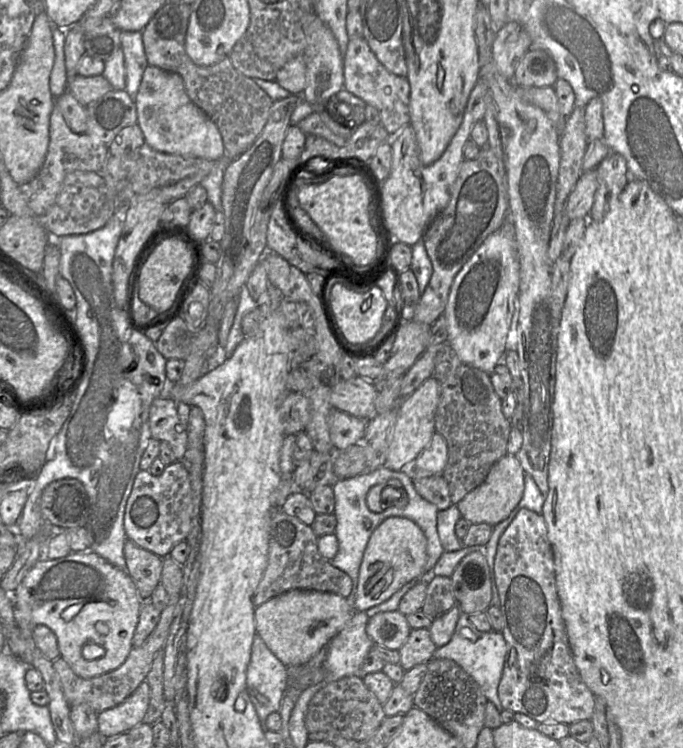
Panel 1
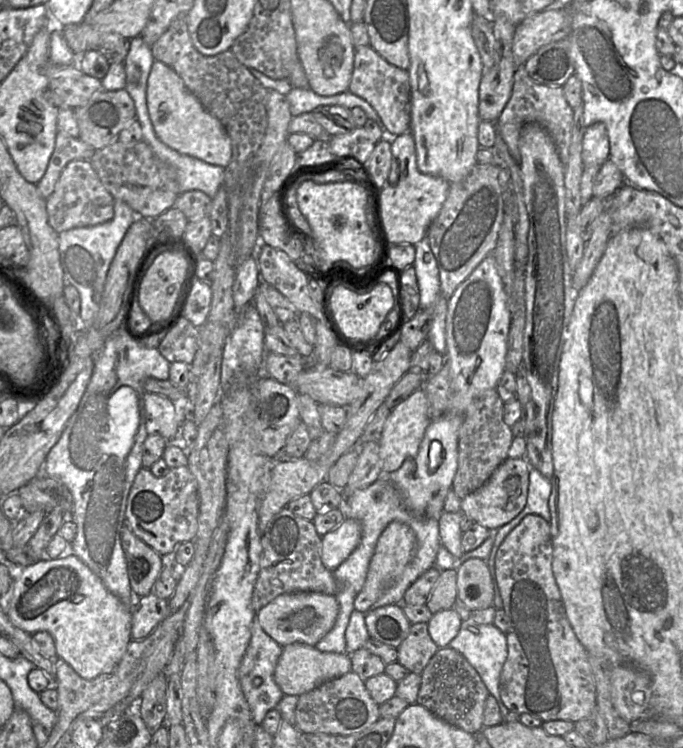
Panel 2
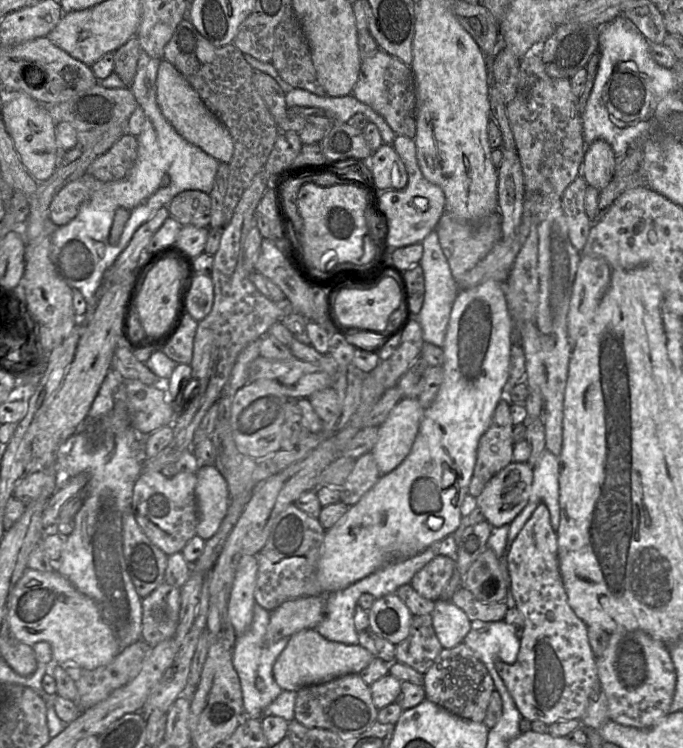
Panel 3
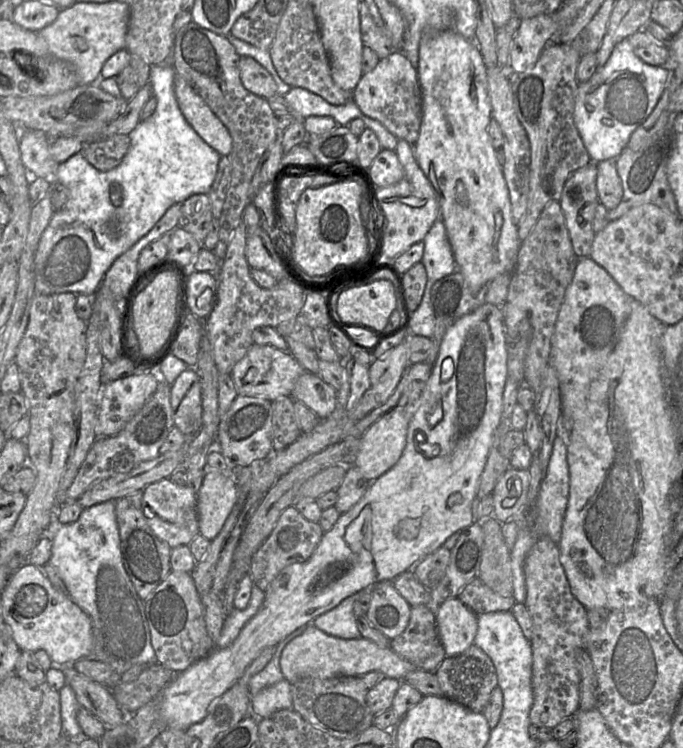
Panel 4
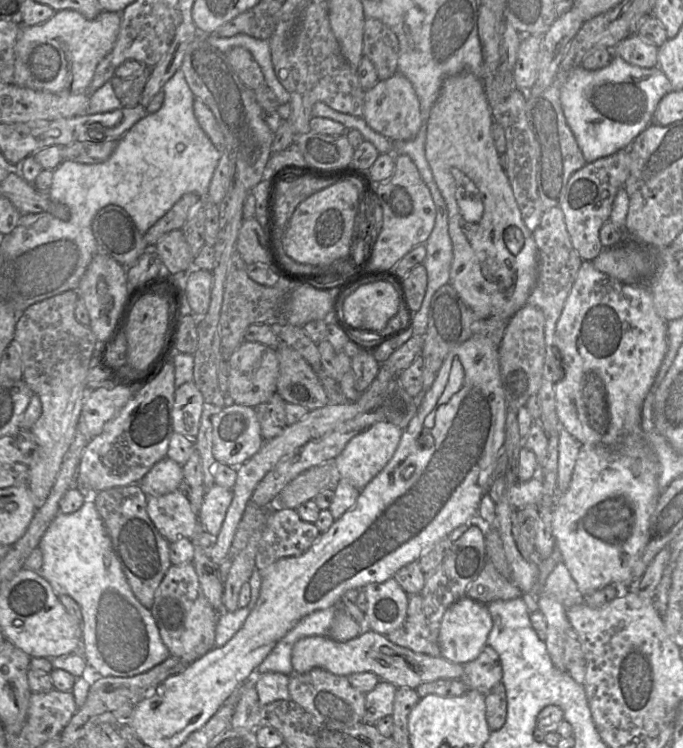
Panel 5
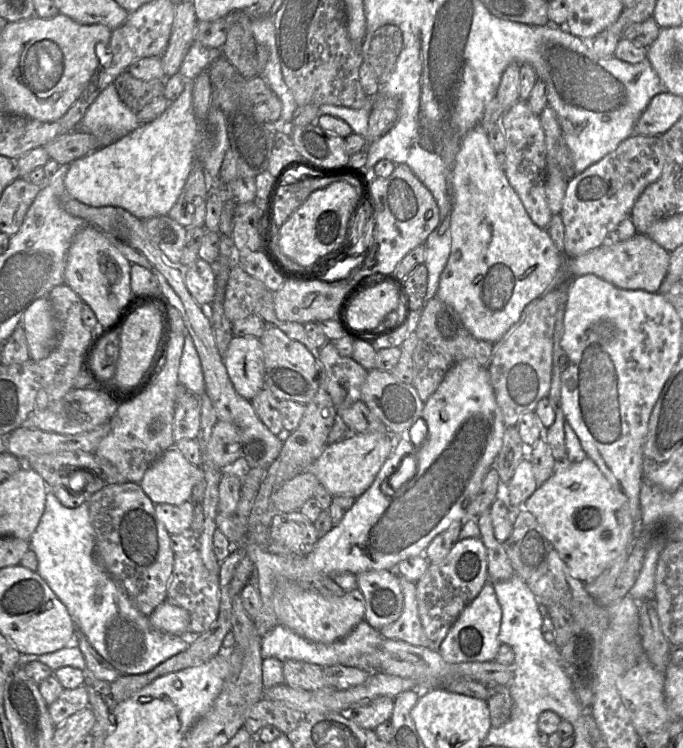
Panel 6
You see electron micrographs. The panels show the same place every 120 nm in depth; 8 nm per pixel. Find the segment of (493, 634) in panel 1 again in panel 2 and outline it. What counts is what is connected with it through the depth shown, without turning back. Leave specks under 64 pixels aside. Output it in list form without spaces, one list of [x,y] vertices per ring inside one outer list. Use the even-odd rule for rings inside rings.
[[[468,619],[461,622],[457,636],[451,640],[448,647],[461,653],[478,672],[489,694],[497,700],[500,713],[505,721],[505,717],[510,710],[502,702],[499,691],[499,681],[504,662],[508,655],[506,634],[493,624],[478,624],[472,619]]]

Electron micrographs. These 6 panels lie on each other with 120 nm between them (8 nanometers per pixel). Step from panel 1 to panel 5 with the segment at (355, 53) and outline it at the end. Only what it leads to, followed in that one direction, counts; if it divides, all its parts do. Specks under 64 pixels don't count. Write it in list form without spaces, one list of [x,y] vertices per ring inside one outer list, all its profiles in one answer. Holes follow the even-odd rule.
[[[401,73],[377,83],[365,91],[363,118],[377,133],[392,141],[413,139],[421,126],[420,104],[411,82]]]

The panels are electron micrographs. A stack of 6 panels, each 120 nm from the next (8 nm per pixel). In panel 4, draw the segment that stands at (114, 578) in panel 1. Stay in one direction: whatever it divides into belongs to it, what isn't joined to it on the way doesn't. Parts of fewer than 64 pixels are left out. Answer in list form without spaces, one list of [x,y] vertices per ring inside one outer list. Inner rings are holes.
[[[24,564],[10,578],[1,597],[2,615],[12,637],[21,651],[34,653],[44,650],[51,661],[62,665],[72,665],[82,658],[91,657],[94,641],[91,619],[68,595],[56,590],[41,568]]]

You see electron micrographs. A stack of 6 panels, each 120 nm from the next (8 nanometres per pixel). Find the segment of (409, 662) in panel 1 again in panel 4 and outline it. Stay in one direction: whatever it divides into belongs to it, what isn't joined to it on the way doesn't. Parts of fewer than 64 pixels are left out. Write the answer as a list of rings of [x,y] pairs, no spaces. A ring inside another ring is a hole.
[[[423,604],[411,606],[409,623],[402,634],[391,640],[390,648],[426,672],[435,672],[446,657],[436,617]]]

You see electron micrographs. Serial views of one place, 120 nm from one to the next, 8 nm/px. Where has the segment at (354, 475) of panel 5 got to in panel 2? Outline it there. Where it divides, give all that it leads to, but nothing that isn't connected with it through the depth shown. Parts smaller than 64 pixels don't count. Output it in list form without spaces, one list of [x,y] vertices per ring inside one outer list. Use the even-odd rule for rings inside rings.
[[[423,388],[415,390],[390,411],[378,440],[381,469],[384,475],[396,471],[407,458],[412,458],[417,454],[430,422],[428,399]]]

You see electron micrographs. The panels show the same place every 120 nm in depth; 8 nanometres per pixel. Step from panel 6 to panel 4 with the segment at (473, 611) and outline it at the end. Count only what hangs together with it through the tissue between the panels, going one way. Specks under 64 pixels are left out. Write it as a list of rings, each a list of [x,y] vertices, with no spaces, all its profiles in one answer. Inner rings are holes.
[[[457,597],[444,601],[435,617],[446,657],[456,656],[473,645],[478,616]]]

